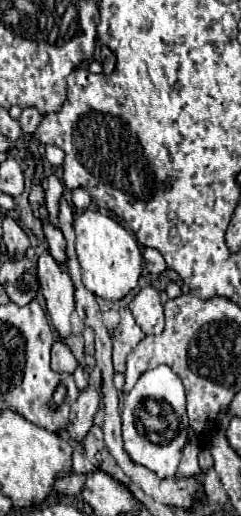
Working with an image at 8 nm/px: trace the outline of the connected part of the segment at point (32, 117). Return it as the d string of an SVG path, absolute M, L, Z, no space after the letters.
M26 107L22 109L22 115L20 115L20 125L22 125L22 131L24 131L24 139L32 139L38 123L40 123L42 115L38 113L38 109L34 107Z

